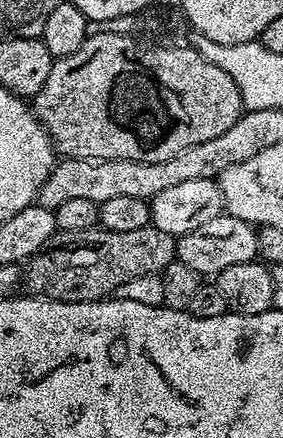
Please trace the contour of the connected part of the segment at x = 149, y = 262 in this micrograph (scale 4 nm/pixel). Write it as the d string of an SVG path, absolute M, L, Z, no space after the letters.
M152 224L132 232L94 228L83 232L58 232L23 266L23 286L30 295L56 302L99 302L116 295L127 280L160 274L177 256L174 235Z

